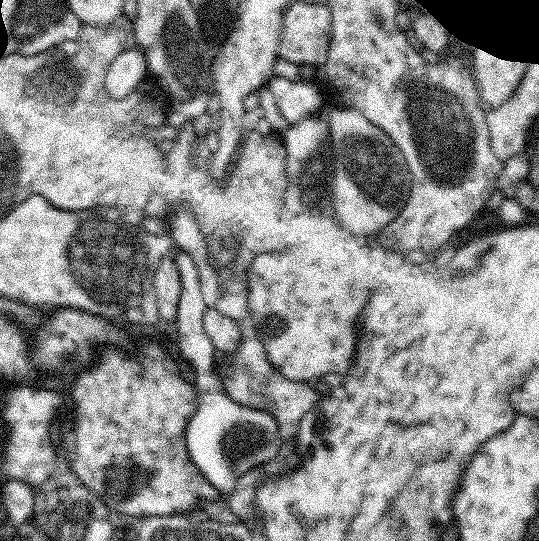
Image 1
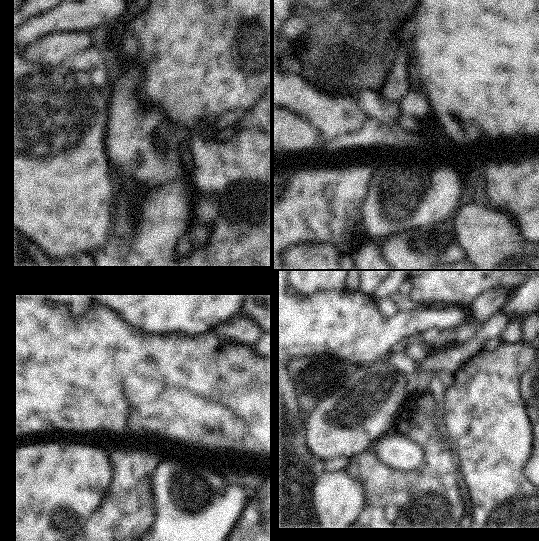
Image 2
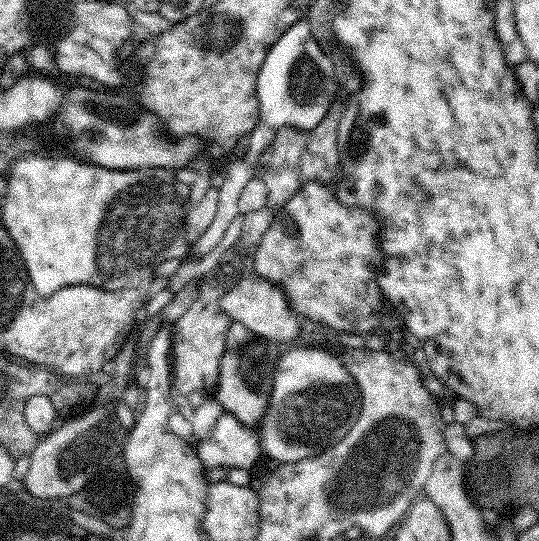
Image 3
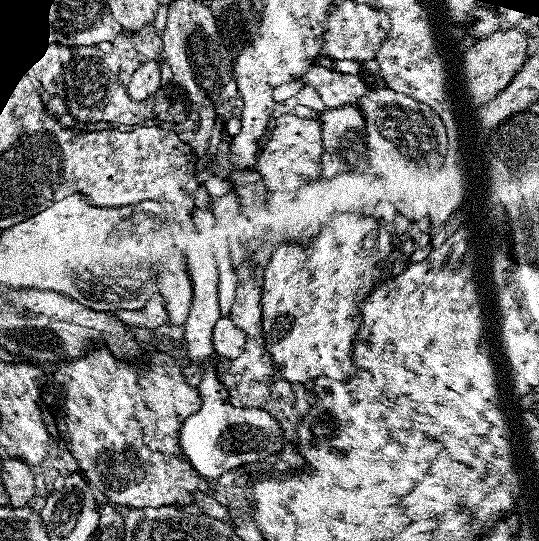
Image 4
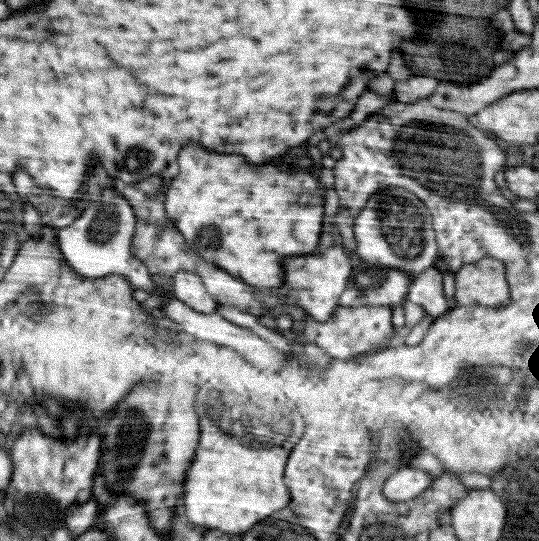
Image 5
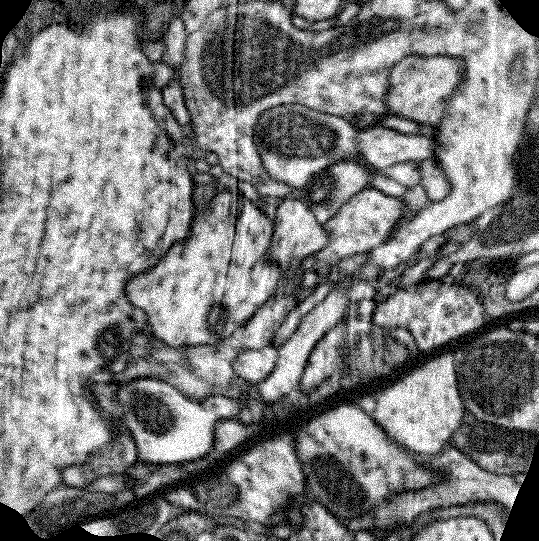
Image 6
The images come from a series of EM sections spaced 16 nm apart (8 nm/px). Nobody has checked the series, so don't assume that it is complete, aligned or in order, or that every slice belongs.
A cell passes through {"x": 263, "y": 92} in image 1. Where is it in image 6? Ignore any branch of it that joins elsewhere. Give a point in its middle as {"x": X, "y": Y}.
{"x": 405, "y": 171}

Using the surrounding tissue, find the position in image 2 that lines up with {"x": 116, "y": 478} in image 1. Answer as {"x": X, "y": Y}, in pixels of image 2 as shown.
{"x": 252, "y": 61}

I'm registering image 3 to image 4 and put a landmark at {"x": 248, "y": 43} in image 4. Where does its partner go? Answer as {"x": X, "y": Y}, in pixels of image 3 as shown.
{"x": 128, "y": 476}

